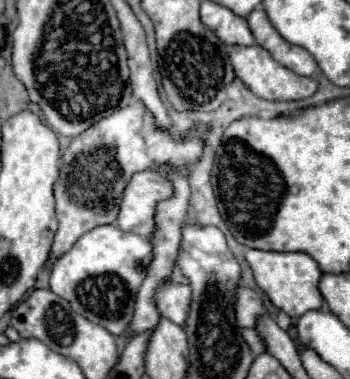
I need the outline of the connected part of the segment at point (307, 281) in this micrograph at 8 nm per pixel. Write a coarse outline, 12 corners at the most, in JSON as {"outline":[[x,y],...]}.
{"outline":[[249,248],[257,286],[299,318],[323,304],[321,270],[303,252]]}

